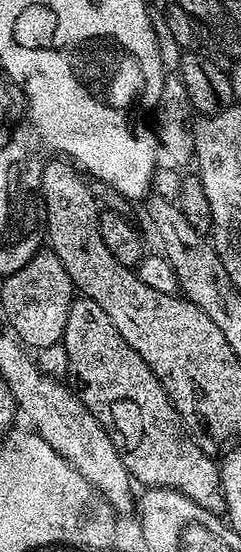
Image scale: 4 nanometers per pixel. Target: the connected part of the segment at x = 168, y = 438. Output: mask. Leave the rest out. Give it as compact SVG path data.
M74 297L71 312L67 316L63 345L69 361L69 374L77 381L76 389L82 404L91 411L95 420L99 420L107 436L111 436L111 444L115 444L130 479L143 482L143 486L147 488L162 486L168 490L178 490L183 496L195 500L195 504L207 508L213 514L224 515L225 497L221 491L221 471L218 463L213 463L214 459L205 454L203 448L199 448L197 439L186 430L173 401L167 396L163 384L159 384L155 372L151 372L143 356L139 356L139 352L135 352L135 348L131 348L131 344L127 344L123 336L119 336L107 312L103 312L103 308L99 308L99 304L95 304L90 298Z

